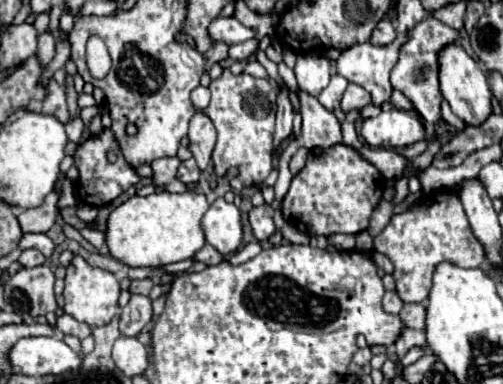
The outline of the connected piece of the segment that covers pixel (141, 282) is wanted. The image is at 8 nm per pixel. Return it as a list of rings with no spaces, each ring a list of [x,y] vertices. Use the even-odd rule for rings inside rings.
[[[146,277],[146,279],[136,279],[136,281],[132,281],[132,285],[130,285],[130,293],[150,295],[150,291],[152,291],[154,285],[156,285],[156,283],[154,283],[154,279],[150,279],[150,277]]]

